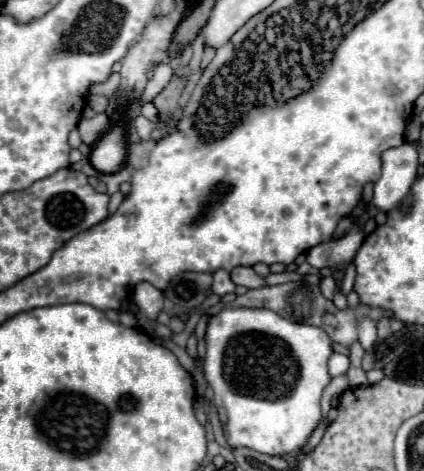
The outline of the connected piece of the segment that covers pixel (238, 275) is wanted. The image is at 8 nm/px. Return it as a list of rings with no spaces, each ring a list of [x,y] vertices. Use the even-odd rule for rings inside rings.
[[[238,266],[230,272],[232,276],[232,282],[234,284],[240,284],[240,286],[246,286],[246,288],[260,288],[264,286],[264,278],[258,276],[250,266]]]

